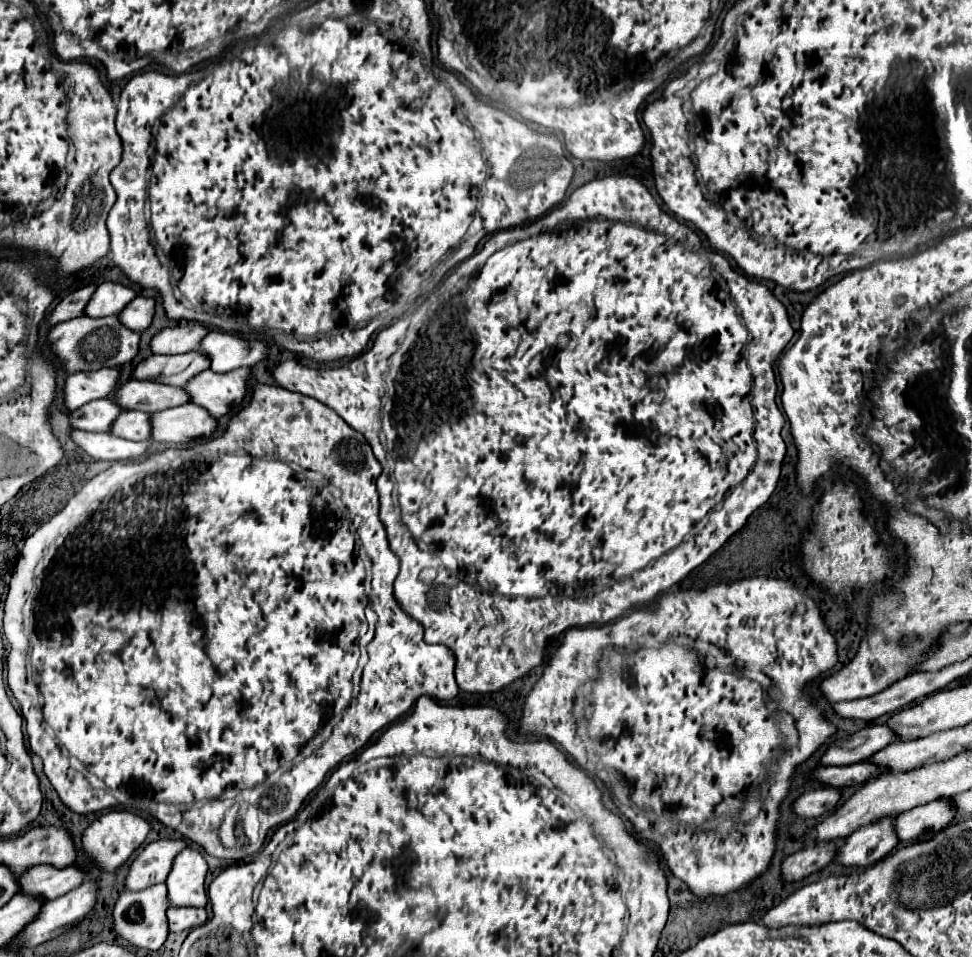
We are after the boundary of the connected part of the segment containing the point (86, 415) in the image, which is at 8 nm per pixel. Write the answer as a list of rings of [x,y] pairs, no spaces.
[[[106,397],[106,399],[90,401],[80,409],[72,411],[70,423],[72,427],[84,431],[110,431],[112,423],[118,419],[122,411],[124,409],[112,397]]]

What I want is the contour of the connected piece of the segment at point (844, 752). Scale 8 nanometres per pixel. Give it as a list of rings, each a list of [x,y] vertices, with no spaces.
[[[888,725],[864,727],[848,739],[832,743],[822,755],[822,765],[852,765],[870,759],[878,749],[898,741],[898,735],[888,729]]]

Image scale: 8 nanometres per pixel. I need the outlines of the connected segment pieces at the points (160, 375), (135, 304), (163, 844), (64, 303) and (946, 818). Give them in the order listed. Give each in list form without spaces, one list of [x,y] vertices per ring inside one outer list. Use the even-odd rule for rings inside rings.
[[[190,351],[184,355],[152,355],[134,369],[132,377],[182,387],[186,381],[206,371],[208,365],[210,357],[206,357],[202,351]]]
[[[138,295],[136,299],[132,299],[126,305],[126,309],[122,309],[122,313],[118,317],[128,329],[144,331],[152,323],[154,307],[156,307],[156,301],[152,297],[140,297]]]
[[[160,839],[144,847],[144,851],[130,863],[126,889],[140,891],[156,883],[164,883],[174,857],[186,847],[184,839]]]
[[[86,285],[86,287],[78,289],[78,291],[66,295],[66,297],[56,305],[56,309],[52,311],[50,323],[52,323],[52,325],[58,325],[58,323],[62,323],[62,321],[70,321],[70,319],[82,317],[82,315],[84,315],[84,309],[86,309],[92,293],[94,293],[94,289],[96,289],[96,285]]]
[[[942,797],[926,805],[914,807],[906,813],[900,813],[896,821],[896,833],[900,841],[918,839],[934,829],[936,831],[944,829],[954,817],[956,817],[956,809],[950,805],[948,797],[946,799]]]

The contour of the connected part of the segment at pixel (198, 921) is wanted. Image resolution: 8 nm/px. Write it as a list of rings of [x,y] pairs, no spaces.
[[[170,907],[168,909],[168,925],[170,931],[174,933],[182,933],[182,931],[190,931],[194,927],[200,927],[208,921],[208,913],[206,909],[196,909],[196,907]]]

